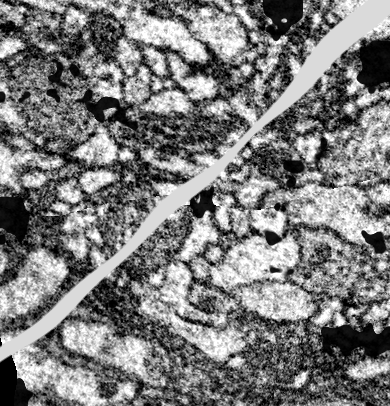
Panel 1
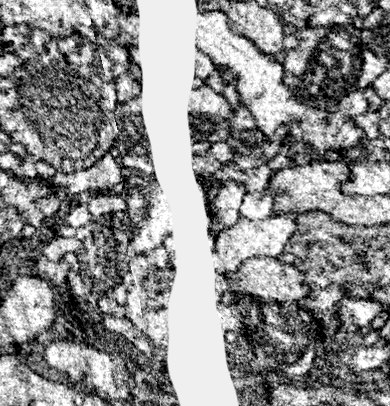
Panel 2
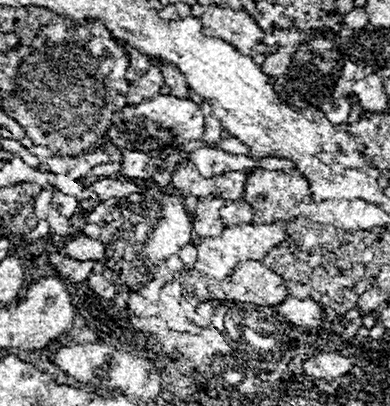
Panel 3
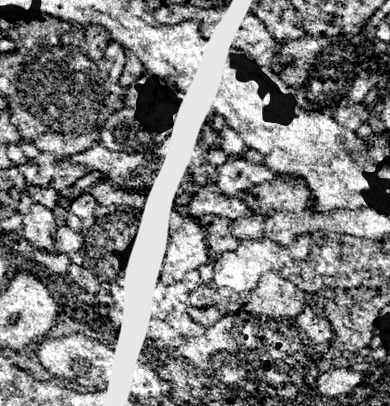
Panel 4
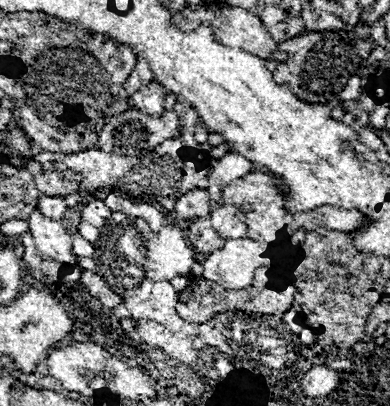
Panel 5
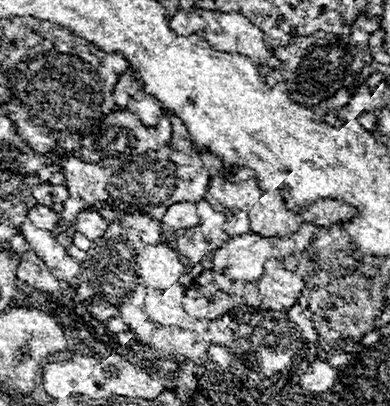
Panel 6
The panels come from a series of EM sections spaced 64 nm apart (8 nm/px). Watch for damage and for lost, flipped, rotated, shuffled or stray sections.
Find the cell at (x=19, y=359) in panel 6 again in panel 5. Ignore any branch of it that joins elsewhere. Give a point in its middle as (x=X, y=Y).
(x=35, y=323)

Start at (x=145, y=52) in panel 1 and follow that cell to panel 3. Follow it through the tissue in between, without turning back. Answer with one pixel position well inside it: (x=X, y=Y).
(x=172, y=74)

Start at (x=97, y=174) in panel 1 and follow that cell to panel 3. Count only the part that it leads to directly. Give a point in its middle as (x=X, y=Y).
(x=107, y=187)

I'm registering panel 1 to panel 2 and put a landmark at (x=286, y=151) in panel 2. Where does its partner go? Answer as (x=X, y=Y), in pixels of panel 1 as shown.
(x=266, y=167)

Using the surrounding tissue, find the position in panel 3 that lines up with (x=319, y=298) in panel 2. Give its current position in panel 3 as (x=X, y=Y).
(x=297, y=303)

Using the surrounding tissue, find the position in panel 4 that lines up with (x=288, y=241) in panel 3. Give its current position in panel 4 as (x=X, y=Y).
(x=306, y=253)

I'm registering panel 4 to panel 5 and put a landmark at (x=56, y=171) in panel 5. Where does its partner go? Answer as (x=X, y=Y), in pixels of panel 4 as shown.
(x=46, y=167)

